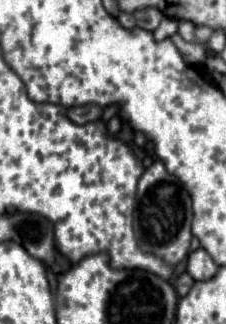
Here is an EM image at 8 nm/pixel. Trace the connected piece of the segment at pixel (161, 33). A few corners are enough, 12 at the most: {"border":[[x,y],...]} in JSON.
{"border":[[165,18],[153,38],[165,40],[177,32],[177,20]]}

